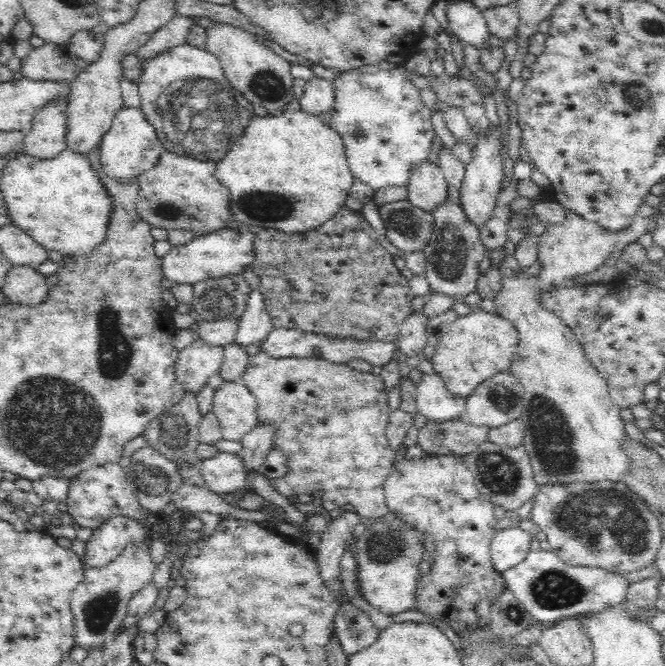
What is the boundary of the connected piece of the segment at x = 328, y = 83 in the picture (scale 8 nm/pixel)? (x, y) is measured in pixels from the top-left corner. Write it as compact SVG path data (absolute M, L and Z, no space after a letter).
M314 76L305 84L305 91L298 99L301 110L319 115L329 112L335 103L335 88L332 80Z

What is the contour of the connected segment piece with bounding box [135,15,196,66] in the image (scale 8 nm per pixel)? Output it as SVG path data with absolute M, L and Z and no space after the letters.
M177 15L174 20L171 20L166 26L162 26L158 32L155 32L154 36L137 50L135 56L142 61L144 66L148 60L167 52L166 50L186 43L189 30L196 25L193 20L194 17L192 16Z

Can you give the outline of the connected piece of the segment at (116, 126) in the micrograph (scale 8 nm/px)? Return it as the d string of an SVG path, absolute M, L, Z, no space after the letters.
M126 107L119 110L112 121L110 130L103 136L99 144L99 163L103 173L114 180L130 180L137 178L142 172L154 168L165 151L157 132L147 120L140 107Z

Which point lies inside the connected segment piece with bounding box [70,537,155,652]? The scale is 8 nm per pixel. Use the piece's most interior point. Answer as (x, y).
(99, 603)

